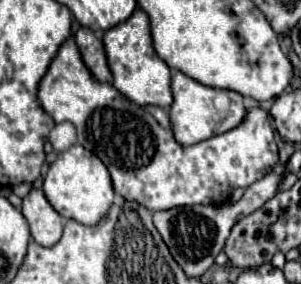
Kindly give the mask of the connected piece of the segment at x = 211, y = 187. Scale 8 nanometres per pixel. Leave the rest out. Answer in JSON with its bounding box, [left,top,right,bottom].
[37,37,279,211]

